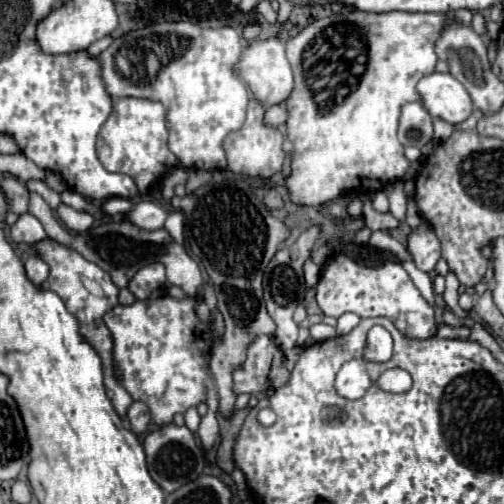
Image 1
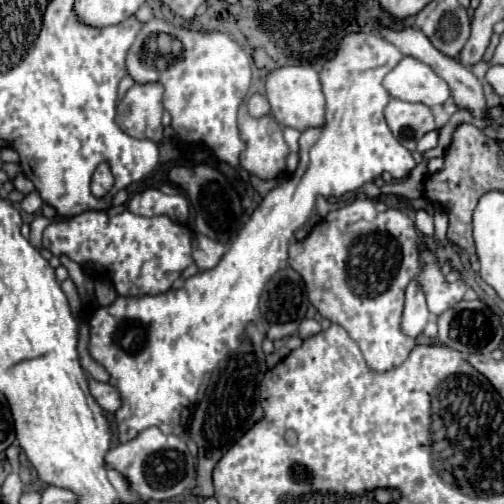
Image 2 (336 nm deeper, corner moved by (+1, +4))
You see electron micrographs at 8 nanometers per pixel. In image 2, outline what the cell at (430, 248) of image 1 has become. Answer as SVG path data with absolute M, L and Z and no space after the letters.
M412 281L406 287L406 303L404 303L404 313L402 313L402 333L416 339L422 329L426 327L430 319L430 311L426 307L426 297L420 291L418 283Z

